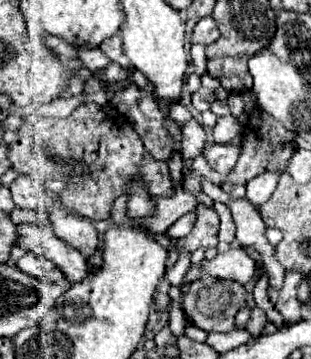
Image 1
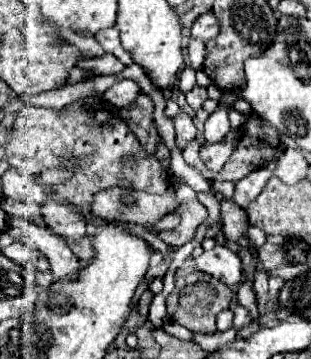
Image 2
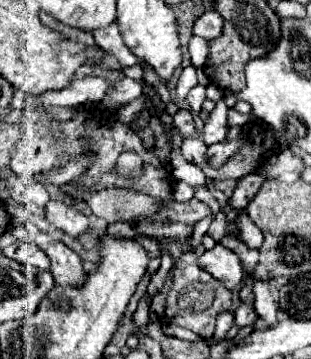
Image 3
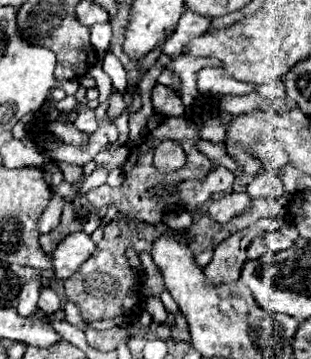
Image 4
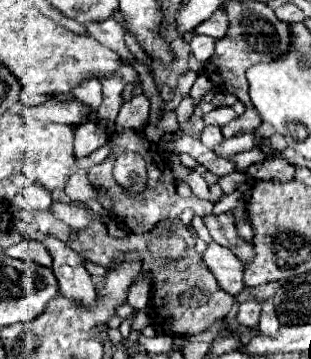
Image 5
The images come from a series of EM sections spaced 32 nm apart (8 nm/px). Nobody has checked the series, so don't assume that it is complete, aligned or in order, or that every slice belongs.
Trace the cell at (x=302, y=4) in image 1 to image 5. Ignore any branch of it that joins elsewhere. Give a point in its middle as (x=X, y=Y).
(x=290, y=13)

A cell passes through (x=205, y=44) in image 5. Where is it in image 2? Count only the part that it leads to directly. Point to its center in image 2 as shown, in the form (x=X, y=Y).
(x=196, y=55)

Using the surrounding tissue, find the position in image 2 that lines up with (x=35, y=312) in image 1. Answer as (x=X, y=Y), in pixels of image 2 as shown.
(x=18, y=301)

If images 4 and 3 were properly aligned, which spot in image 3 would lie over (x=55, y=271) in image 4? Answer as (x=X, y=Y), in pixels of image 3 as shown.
(x=241, y=284)

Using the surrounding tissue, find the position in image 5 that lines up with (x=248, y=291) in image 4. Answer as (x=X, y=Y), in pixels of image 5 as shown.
(x=47, y=300)

